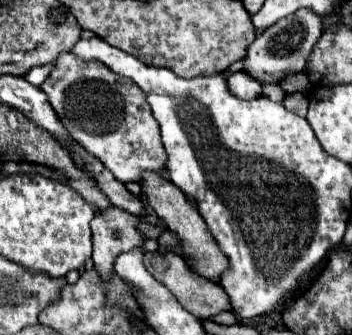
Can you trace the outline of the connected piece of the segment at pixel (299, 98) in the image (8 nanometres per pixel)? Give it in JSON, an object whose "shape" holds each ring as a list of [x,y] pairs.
{"shape":[[[292,93],[292,95],[286,95],[286,99],[282,101],[284,107],[288,107],[290,111],[298,113],[298,115],[306,115],[306,109],[308,109],[308,99],[304,93]]]}

